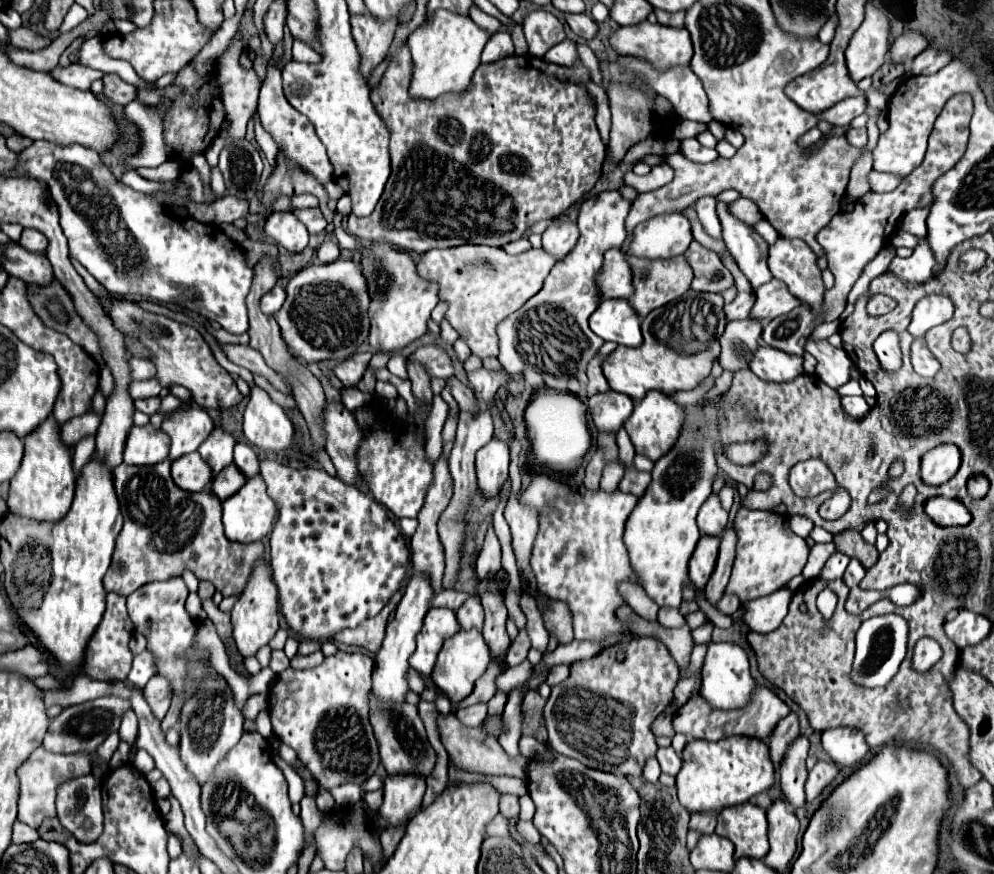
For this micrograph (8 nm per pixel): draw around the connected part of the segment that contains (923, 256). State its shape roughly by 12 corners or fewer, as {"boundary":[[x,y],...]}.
{"boundary":[[920,238],[914,254],[894,260],[888,270],[908,282],[932,276],[936,258]]}

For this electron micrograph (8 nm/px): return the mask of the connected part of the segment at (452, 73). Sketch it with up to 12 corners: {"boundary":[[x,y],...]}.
{"boundary":[[438,10],[408,36],[410,96],[462,92],[488,32]]}

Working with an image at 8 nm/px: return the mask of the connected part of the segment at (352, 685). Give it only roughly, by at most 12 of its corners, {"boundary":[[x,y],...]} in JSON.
{"boundary":[[370,656],[284,670],[274,734],[326,790],[380,766]]}

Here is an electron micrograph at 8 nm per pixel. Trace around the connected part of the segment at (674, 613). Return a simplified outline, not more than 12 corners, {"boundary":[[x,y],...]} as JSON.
{"boundary":[[660,608],[658,622],[664,628],[680,628],[686,620],[674,608]]}

